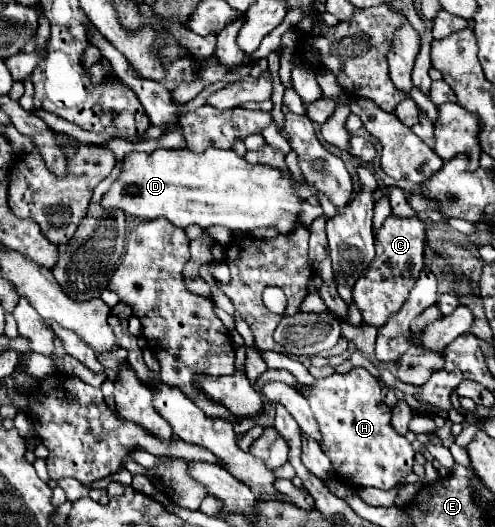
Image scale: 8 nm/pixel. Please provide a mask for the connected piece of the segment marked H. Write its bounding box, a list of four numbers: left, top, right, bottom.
[295,368,415,490]

